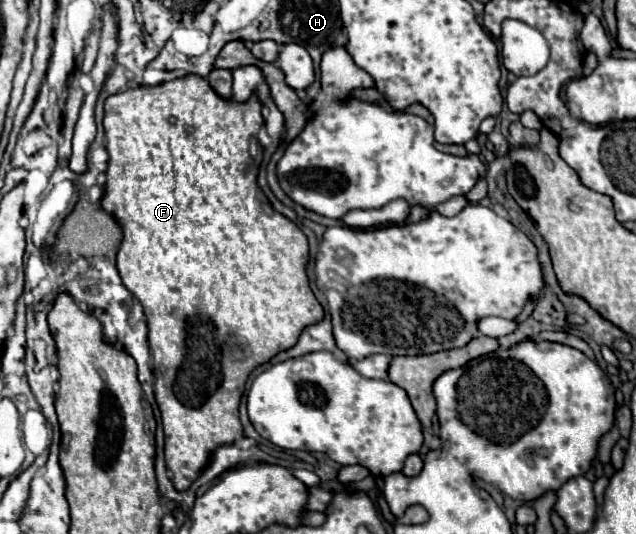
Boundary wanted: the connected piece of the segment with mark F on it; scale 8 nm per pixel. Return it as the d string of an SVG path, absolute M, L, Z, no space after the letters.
M189 75L189 77L167 81L155 87L131 87L123 93L107 97L103 125L105 125L105 137L107 137L105 147L109 151L109 167L105 173L107 181L105 181L105 195L101 199L101 205L109 215L115 217L115 221L123 229L123 241L117 253L117 271L121 275L123 285L129 289L129 293L135 295L135 299L143 305L143 313L147 317L147 327L149 327L147 341L153 353L155 401L159 405L163 431L165 431L165 463L167 463L167 469L171 471L173 487L177 491L185 491L199 477L199 473L203 471L203 467L207 465L209 457L213 455L217 447L233 443L239 437L243 437L243 427L239 421L237 407L239 407L249 373L255 367L267 363L279 351L291 349L297 343L301 331L321 321L325 313L309 287L309 277L305 269L309 263L307 237L293 221L289 221L287 217L271 209L267 197L257 185L257 171L263 159L261 155L263 149L257 141L253 141L253 155L249 153L251 137L255 139L259 129L263 127L261 103L257 95L253 95L245 103L227 101L227 99L221 99L203 77Z

